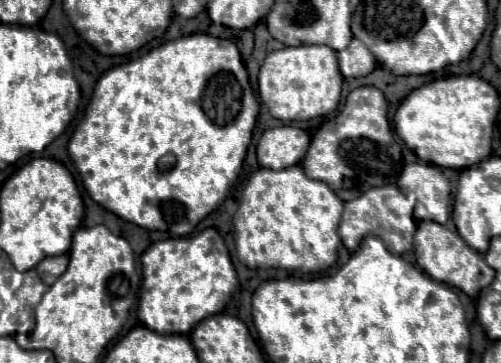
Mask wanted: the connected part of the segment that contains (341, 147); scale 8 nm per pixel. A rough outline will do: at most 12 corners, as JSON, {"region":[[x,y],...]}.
{"region":[[377,87],[317,129],[305,175],[343,201],[395,183],[401,147]]}

